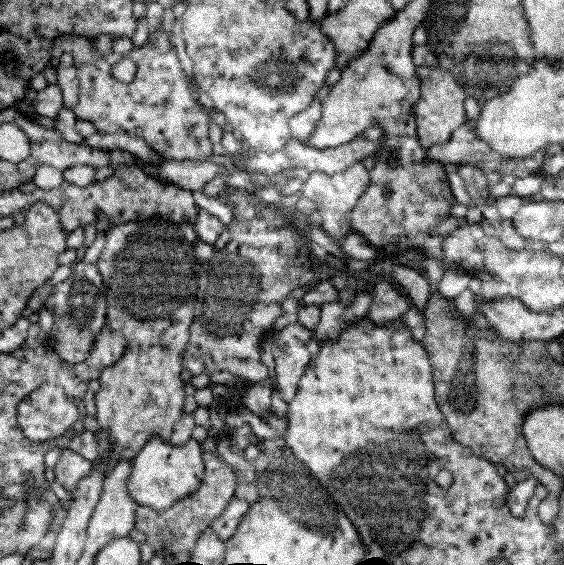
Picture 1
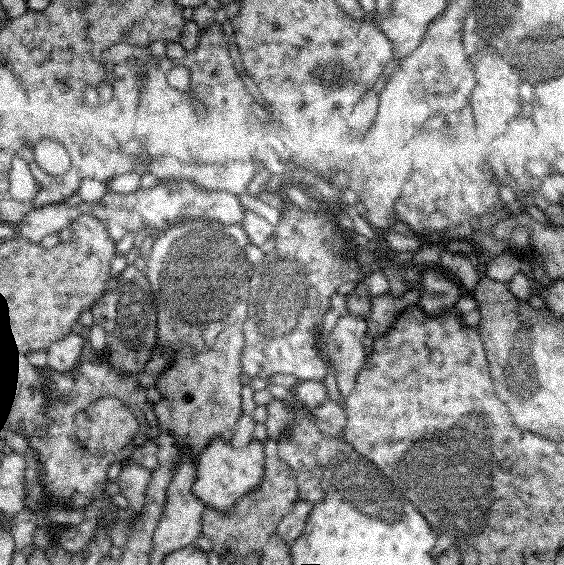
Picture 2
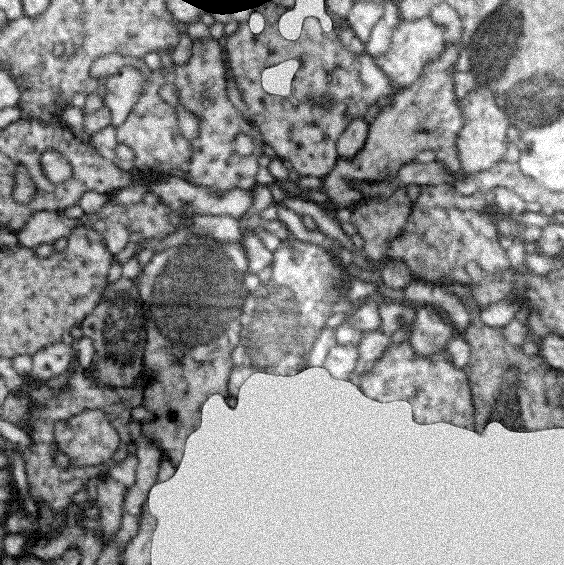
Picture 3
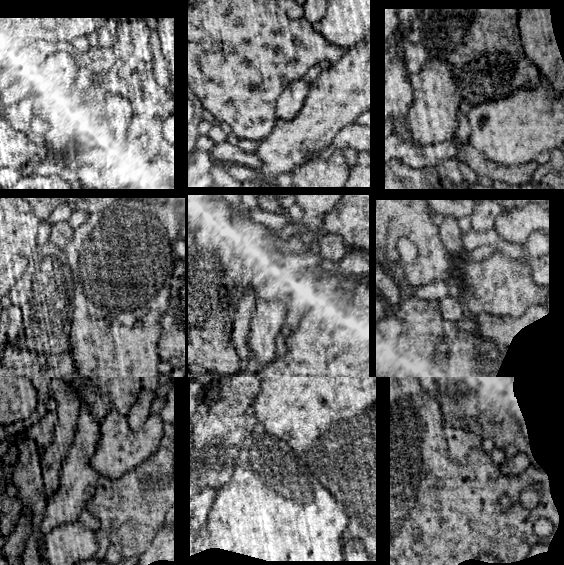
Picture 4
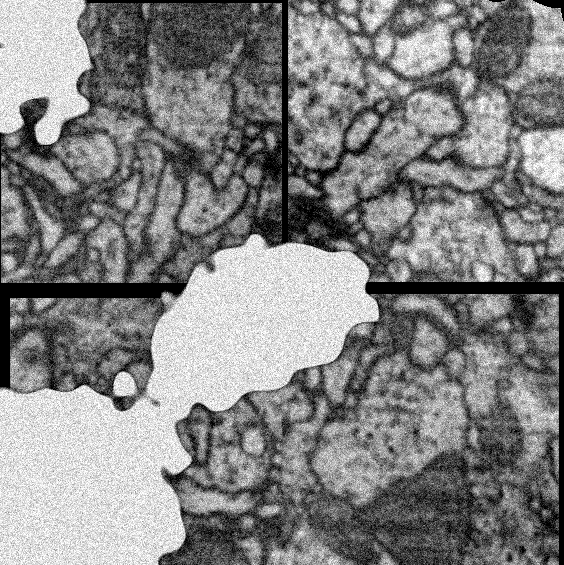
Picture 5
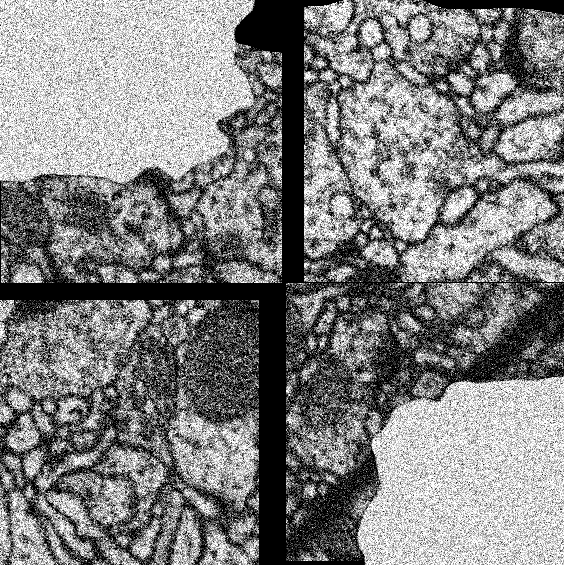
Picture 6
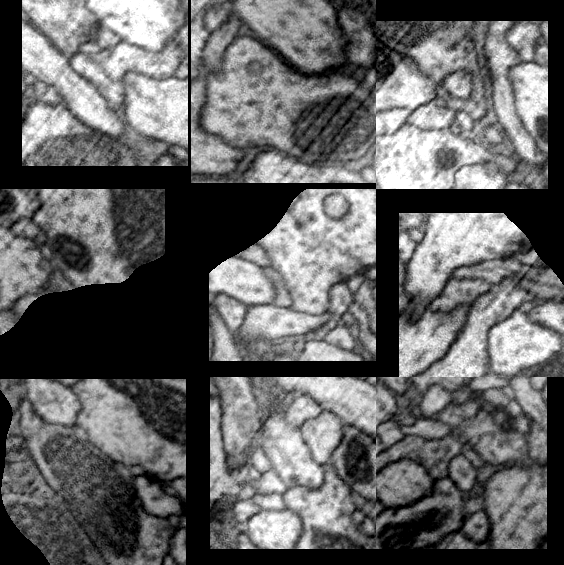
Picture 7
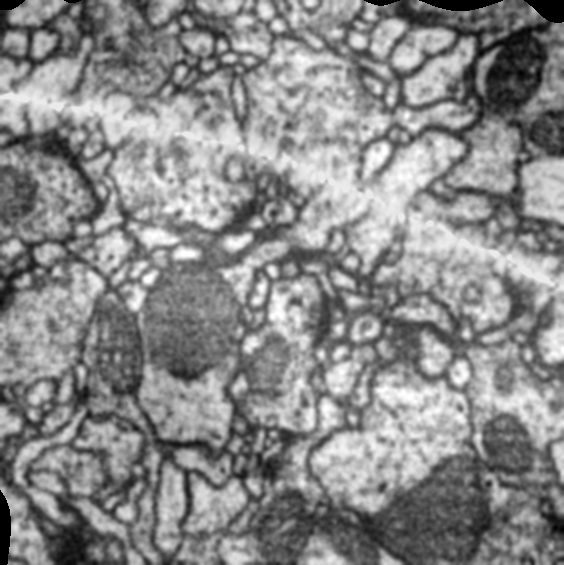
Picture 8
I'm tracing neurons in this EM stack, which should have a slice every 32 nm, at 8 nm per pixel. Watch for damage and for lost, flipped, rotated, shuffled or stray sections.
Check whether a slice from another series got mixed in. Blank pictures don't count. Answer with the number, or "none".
7

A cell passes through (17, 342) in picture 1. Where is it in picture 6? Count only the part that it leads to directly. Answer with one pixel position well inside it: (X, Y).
(74, 409)

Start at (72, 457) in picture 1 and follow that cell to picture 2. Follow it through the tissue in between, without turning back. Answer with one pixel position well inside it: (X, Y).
(133, 479)

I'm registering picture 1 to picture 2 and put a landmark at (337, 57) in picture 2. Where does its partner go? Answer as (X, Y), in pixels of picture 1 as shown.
(284, 60)

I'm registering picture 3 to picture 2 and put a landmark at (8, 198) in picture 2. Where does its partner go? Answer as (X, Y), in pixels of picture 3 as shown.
(8, 203)

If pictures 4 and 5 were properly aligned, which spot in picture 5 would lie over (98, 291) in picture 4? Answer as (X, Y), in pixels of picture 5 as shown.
(171, 45)

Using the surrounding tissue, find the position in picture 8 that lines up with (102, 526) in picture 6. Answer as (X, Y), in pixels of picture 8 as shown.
(83, 496)

